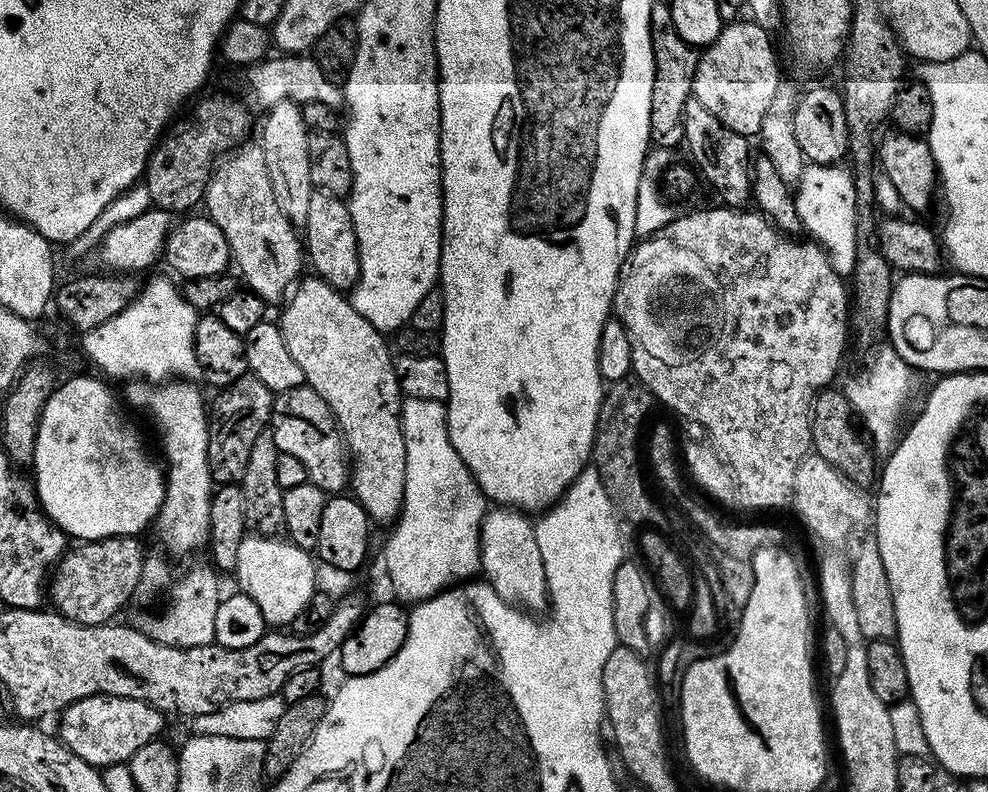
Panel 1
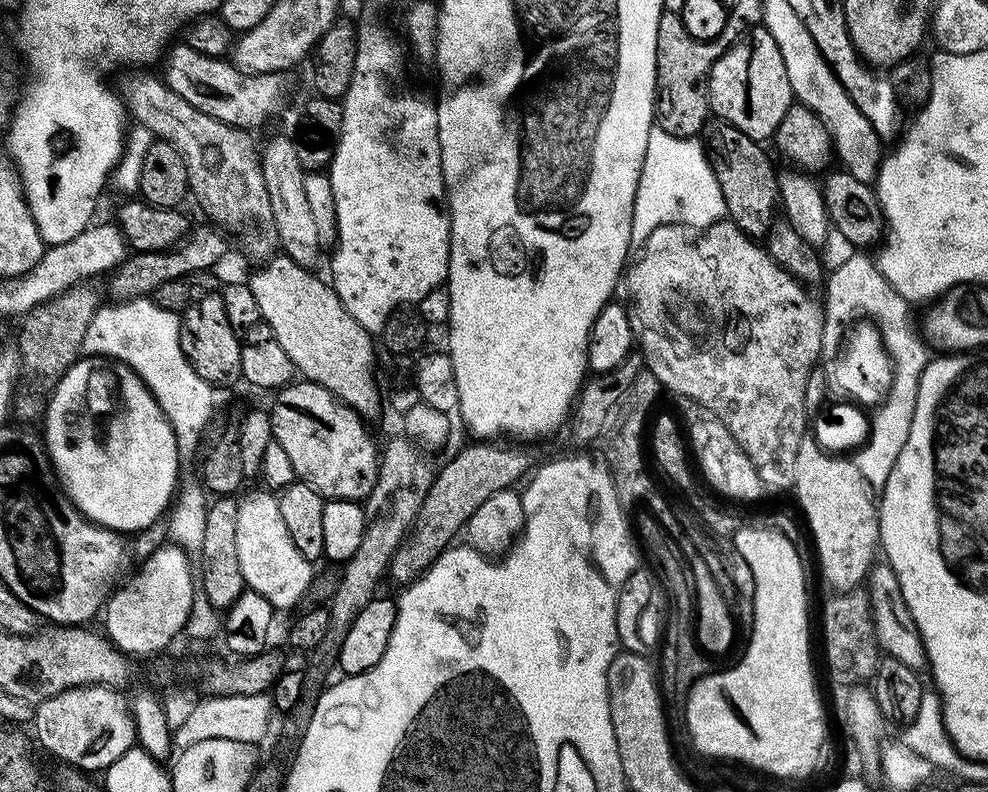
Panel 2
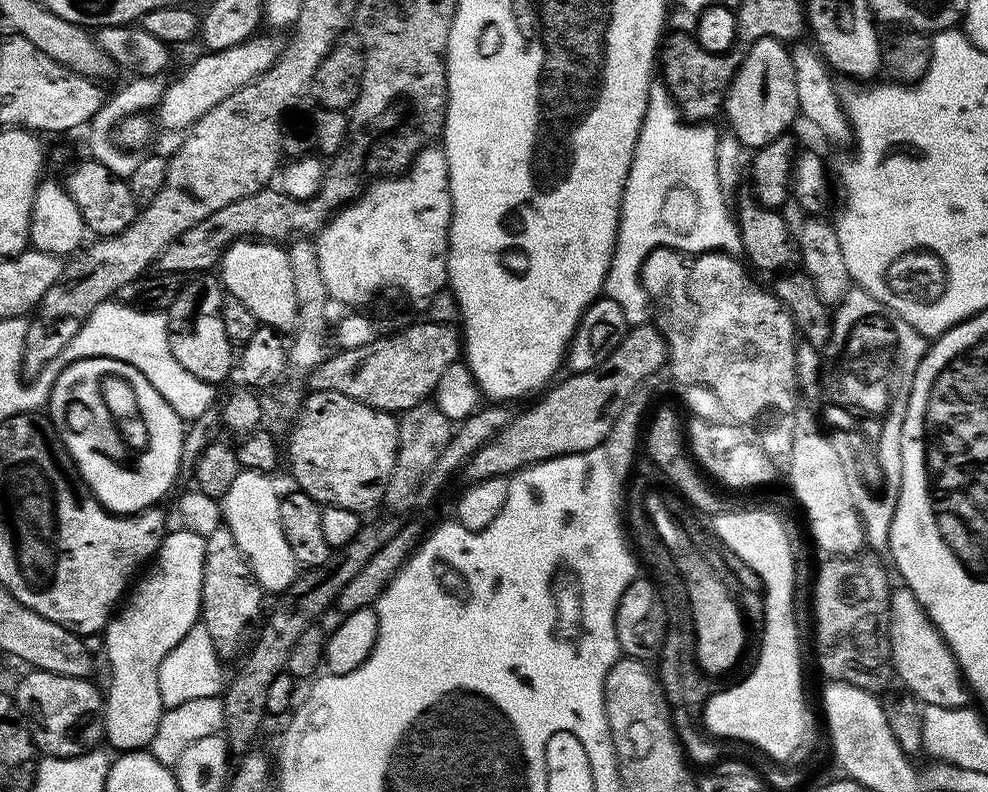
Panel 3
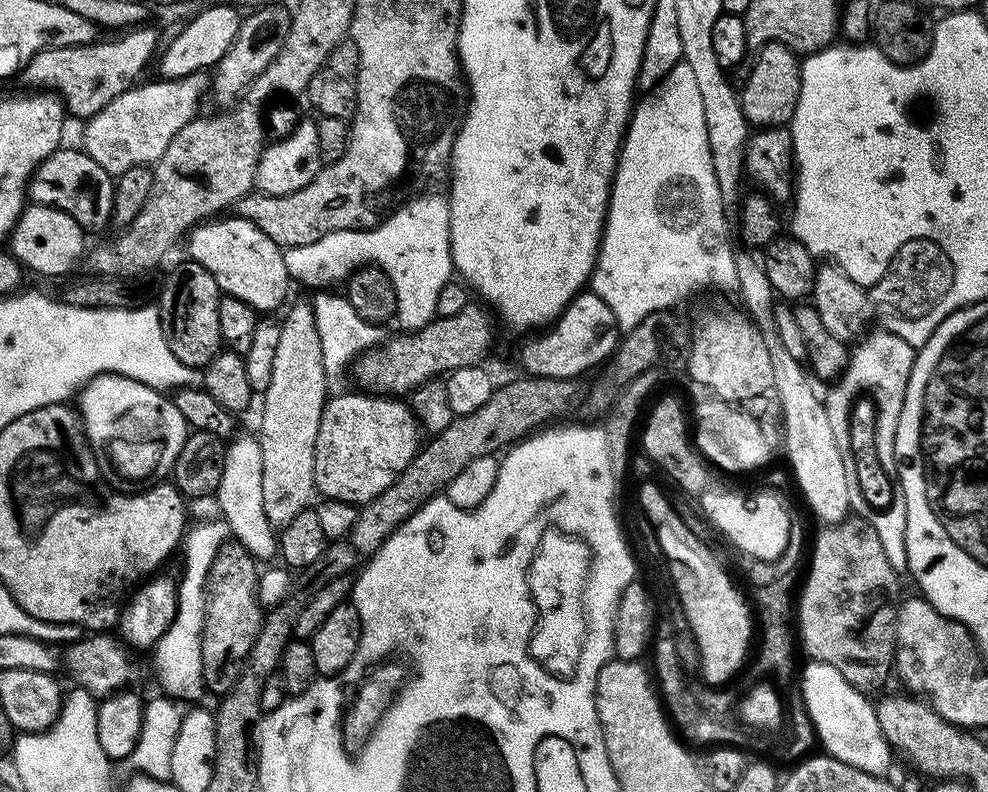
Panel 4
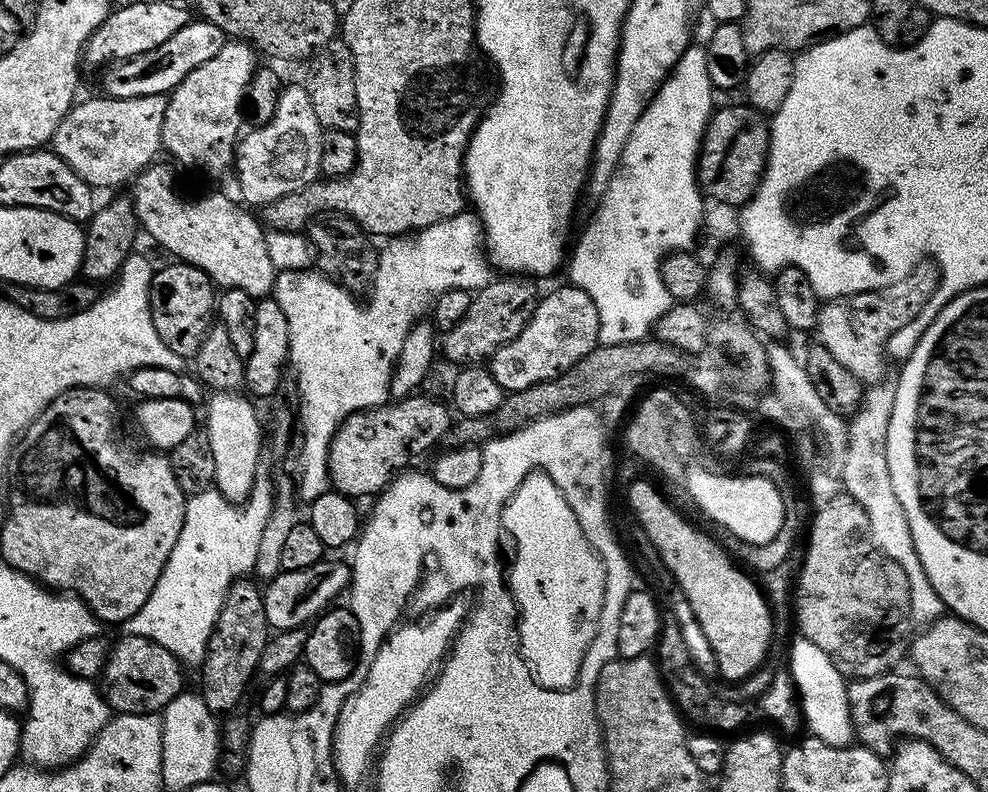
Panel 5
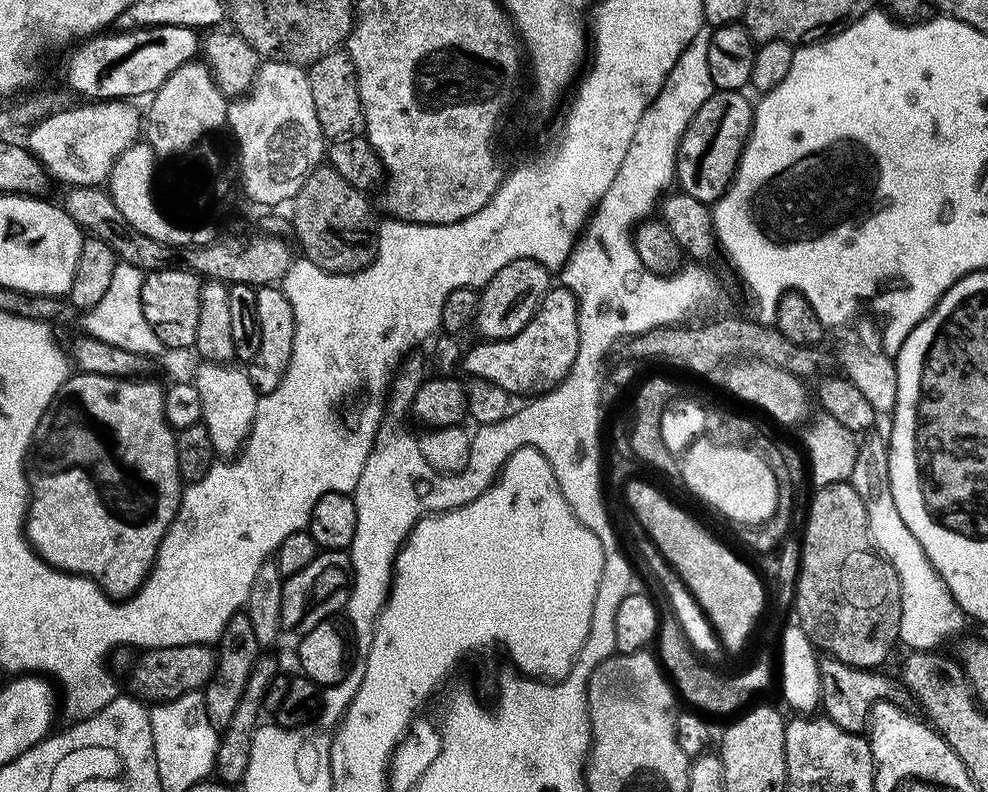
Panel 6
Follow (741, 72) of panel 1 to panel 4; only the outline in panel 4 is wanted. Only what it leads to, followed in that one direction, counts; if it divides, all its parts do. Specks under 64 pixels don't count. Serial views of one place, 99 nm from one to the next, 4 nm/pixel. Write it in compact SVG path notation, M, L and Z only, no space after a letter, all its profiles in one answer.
M765 44L755 53L754 58L756 61L751 61L748 80L738 92L744 116L749 125L757 129L787 125L792 119L800 93L801 61L797 53L784 44Z

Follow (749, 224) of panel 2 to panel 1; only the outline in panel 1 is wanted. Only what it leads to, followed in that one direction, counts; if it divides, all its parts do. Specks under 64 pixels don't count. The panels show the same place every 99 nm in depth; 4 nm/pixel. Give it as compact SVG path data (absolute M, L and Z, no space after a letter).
M691 95L685 104L684 117L684 139L683 147L688 147L692 155L691 163L704 175L704 180L721 196L723 203L729 208L743 209L744 203L749 203L752 195L752 161L754 152L748 149L749 137L730 130L702 102L698 102L696 96Z

